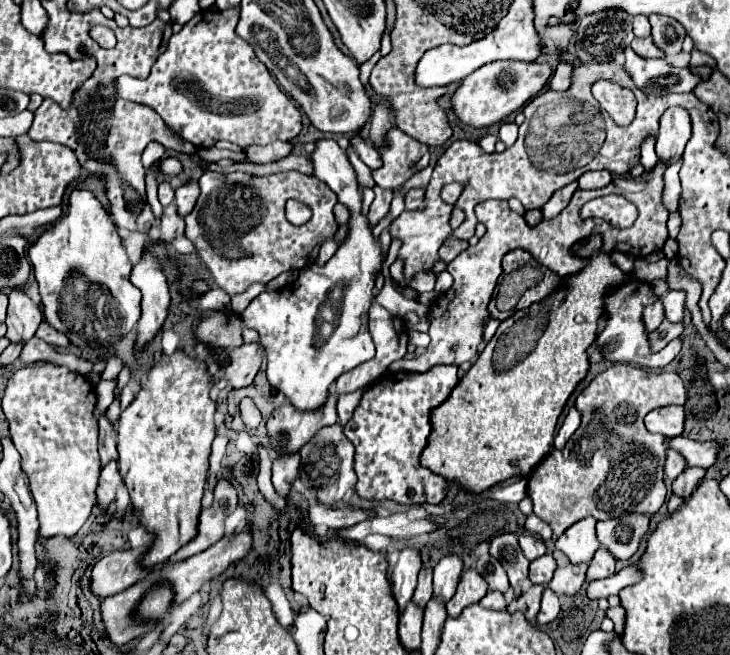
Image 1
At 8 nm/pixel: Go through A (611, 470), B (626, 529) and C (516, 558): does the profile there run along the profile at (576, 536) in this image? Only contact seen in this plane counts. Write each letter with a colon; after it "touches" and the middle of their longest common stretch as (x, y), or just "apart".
A: touches (573, 523)
B: touches (596, 534)
C: apart

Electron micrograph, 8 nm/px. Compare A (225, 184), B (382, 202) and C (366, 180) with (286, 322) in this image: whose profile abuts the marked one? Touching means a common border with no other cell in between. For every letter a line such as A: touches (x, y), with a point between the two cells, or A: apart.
A: touches (305, 266)
B: touches (368, 222)
C: touches (353, 169)

